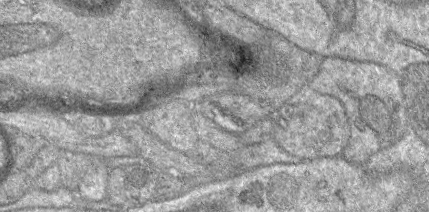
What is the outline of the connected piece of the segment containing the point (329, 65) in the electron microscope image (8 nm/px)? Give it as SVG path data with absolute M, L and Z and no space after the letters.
M326 57L308 85L342 103L350 127L350 137L342 153L348 162L363 165L371 155L395 144L409 126L401 76L381 64Z

